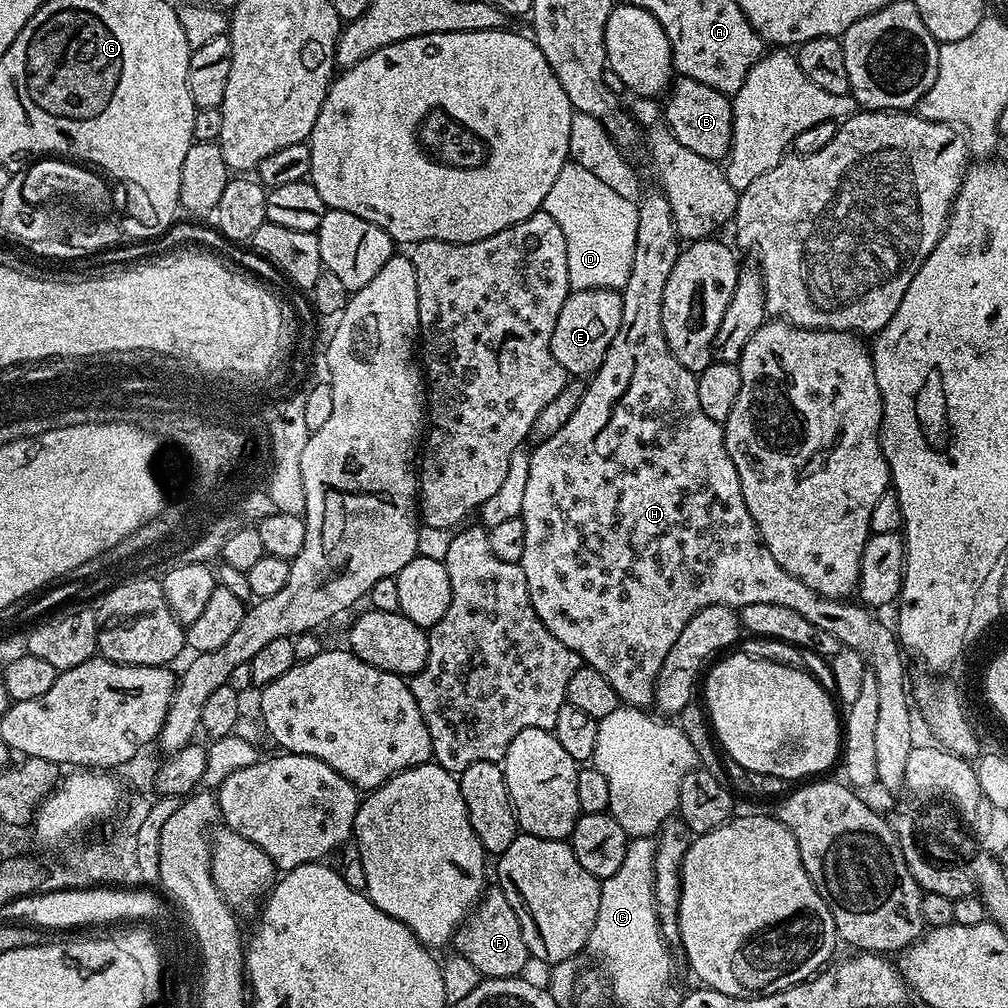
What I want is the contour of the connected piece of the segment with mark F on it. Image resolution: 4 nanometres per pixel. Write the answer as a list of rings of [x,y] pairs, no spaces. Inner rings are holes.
[[[499,886],[487,889],[478,911],[461,927],[458,944],[459,940],[459,955],[466,957],[470,966],[479,970],[481,977],[493,980],[519,977],[523,973],[520,971],[530,964],[526,938],[522,938],[522,926],[518,926],[518,914],[514,914],[514,906],[510,906]]]

